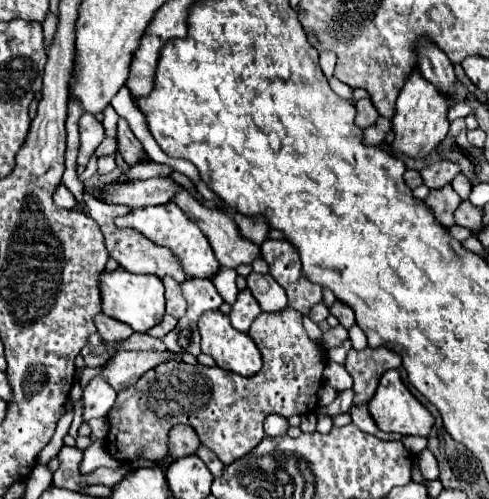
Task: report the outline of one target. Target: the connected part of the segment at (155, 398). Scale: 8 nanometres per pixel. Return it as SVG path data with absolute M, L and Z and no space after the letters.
M285 308L281 312L261 312L255 322L251 324L249 336L259 348L263 358L263 368L251 378L241 378L233 372L221 370L217 366L207 368L201 364L185 364L185 362L163 362L155 366L147 374L139 378L137 384L121 390L117 396L115 406L107 414L109 420L109 434L107 434L107 452L117 462L135 462L135 460L149 460L159 462L169 454L169 432L177 424L189 424L195 428L203 446L215 452L215 456L227 466L249 454L265 436L263 420L269 414L283 414L283 416L301 416L305 412L315 410L317 406L317 390L323 384L323 346L309 340L303 324L303 316L293 310Z

